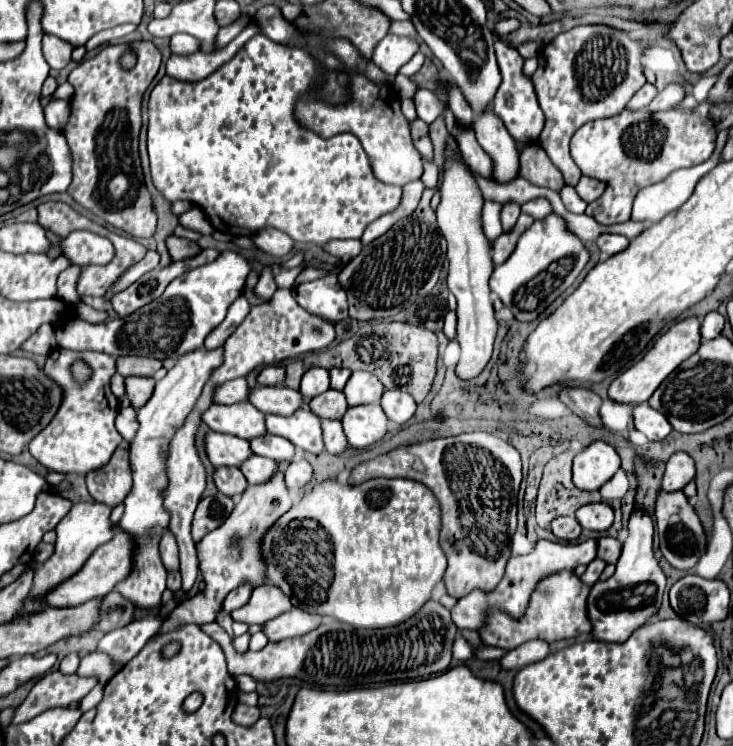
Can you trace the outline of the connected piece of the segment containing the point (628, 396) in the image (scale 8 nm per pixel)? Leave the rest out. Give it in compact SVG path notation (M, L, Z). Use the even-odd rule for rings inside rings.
M689 317L683 321L677 321L675 325L671 325L657 341L655 345L645 353L645 357L641 361L637 361L635 365L631 365L625 373L621 373L619 377L615 377L609 385L609 399L617 401L617 403L627 403L627 405L637 405L647 401L653 391L661 385L661 381L687 357L691 357L697 347L701 345L701 335L699 335L699 319L697 317Z

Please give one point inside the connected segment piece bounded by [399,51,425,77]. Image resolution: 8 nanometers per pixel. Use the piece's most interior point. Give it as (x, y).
(414, 65)

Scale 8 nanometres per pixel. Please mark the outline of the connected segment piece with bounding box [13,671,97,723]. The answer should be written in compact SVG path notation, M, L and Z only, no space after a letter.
M51 671L35 683L27 699L15 709L13 723L31 721L45 709L69 707L73 703L79 703L79 699L83 699L95 685L97 679L91 677L63 675L61 671Z

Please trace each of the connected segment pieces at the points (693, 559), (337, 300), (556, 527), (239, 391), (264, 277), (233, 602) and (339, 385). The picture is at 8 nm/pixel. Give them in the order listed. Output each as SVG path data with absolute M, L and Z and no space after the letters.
M659 491L657 507L655 507L655 523L657 523L657 531L659 531L663 557L675 569L681 569L681 571L693 569L697 565L699 557L707 549L707 537L705 537L705 529L701 525L701 519L697 517L695 509L689 505L687 497L681 491L675 491L675 493Z
M325 275L321 279L301 283L293 291L295 301L313 315L325 315L327 319L347 319L347 293L337 281L337 275Z
M559 517L551 523L551 531L561 541L575 541L581 535L581 525L575 517Z
M231 379L231 381L215 387L213 403L231 405L231 403L237 403L237 401L245 401L247 393L249 393L249 387L247 387L245 379Z
M265 267L263 273L261 273L261 277L259 277L259 281L257 281L257 285L255 285L255 293L261 295L263 299L271 299L271 295L275 293L275 289L277 289L277 285L275 285L275 281L273 281L271 269Z
M243 583L243 585L239 585L237 589L233 589L233 591L231 591L231 593L225 597L225 601L223 601L223 611L231 613L233 609L243 607L243 605L249 601L251 591L253 591L251 583Z
M331 369L331 371L329 371L329 377L331 377L331 389L341 391L341 389L345 387L349 375L351 375L351 371L347 371L347 369Z

